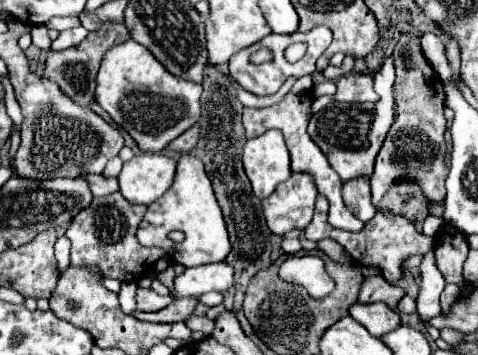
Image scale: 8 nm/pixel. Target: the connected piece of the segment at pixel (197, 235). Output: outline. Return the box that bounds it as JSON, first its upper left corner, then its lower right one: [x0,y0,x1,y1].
[138,155,230,267]

